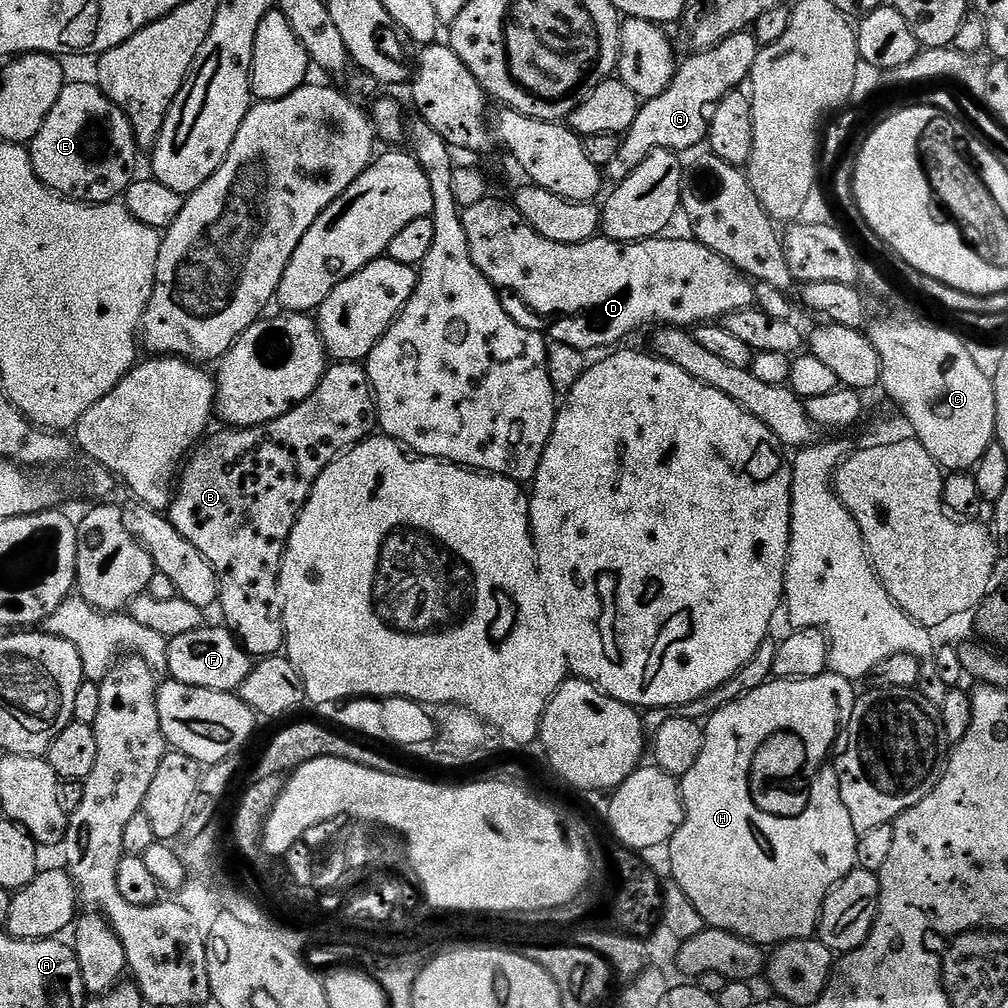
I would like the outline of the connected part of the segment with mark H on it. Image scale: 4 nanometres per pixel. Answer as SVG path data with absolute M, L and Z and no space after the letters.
M829 670L822 676L809 680L777 680L758 686L750 694L740 696L734 702L723 704L713 716L709 716L703 725L704 745L702 754L698 754L698 762L679 781L680 797L684 799L684 821L673 834L667 845L668 860L672 863L671 879L694 902L694 910L702 914L705 925L710 928L721 928L741 936L743 940L761 946L784 945L792 940L809 939L817 931L820 922L820 910L824 900L840 881L845 880L856 868L856 838L854 822L850 822L850 812L840 797L840 786L836 782L835 771L824 772L828 759L832 756L832 747L841 743L848 731L848 723L854 714L854 706L858 695L853 681L837 676Z

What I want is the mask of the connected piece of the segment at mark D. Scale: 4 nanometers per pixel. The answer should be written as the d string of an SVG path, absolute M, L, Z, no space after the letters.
M495 198L463 209L462 219L472 261L480 273L497 289L513 292L530 311L537 312L548 323L547 335L555 343L574 346L585 354L591 354L595 348L611 349L616 346L611 344L651 324L688 330L693 326L723 321L730 313L746 310L757 303L757 285L726 262L722 254L714 254L714 250L702 246L694 238L653 238L634 242L597 238L581 244L550 242L550 238L542 238L542 234L522 218L515 203L508 201L507 204Z

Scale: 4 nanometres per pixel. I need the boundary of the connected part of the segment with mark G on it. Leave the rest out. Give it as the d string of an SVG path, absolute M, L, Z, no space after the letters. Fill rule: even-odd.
M751 31L739 32L727 36L721 44L708 48L704 52L692 52L679 61L674 78L662 94L652 100L645 100L638 110L638 118L634 118L634 126L625 132L620 140L618 154L614 154L614 162L606 169L606 176L612 182L625 180L652 152L653 148L670 150L677 154L685 154L691 148L703 145L708 138L710 122L714 118L714 110L718 110L718 102L726 98L726 94L737 91L740 84L749 79L754 70L758 43Z

